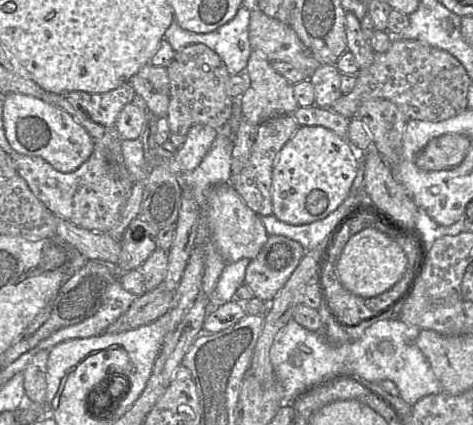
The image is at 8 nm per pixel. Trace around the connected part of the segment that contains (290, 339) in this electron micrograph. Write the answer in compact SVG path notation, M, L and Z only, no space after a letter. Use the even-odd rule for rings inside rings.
M398 318L379 320L370 325L360 339L334 346L324 341L316 332L291 319L274 337L270 348L275 379L284 389L283 406L292 405L294 400L308 389L339 376L371 382L389 379L398 387L399 396L411 405L424 396L445 392L427 358L415 344L421 330L418 326ZM382 340L393 343L392 354L384 355L378 350L378 343Z

